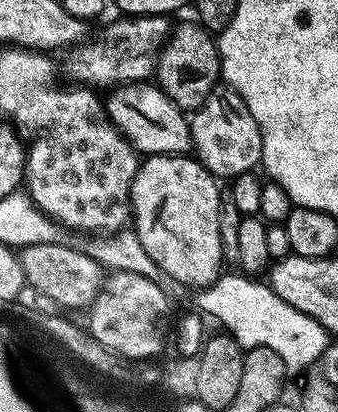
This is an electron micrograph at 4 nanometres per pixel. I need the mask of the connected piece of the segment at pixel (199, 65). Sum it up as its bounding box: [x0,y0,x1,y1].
[156,22,222,109]

